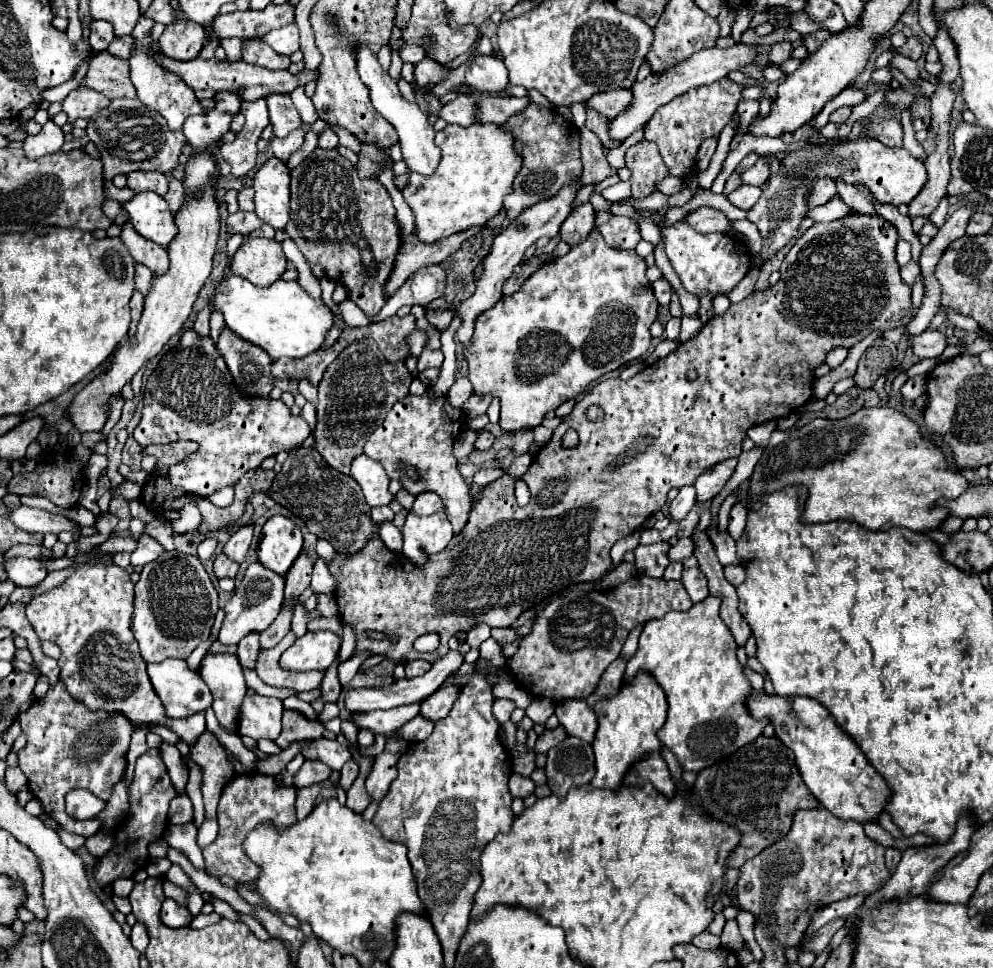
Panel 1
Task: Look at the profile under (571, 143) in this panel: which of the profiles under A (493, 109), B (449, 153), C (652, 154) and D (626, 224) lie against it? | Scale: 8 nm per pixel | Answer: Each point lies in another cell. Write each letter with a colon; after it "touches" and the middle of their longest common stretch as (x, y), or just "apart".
A: touches (515, 114)
B: touches (520, 165)
C: apart
D: apart

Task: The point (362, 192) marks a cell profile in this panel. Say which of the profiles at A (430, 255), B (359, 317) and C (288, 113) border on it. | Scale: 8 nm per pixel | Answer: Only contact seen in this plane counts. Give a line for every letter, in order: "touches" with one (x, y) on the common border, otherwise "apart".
A: touches (390, 271)
B: touches (360, 309)
C: apart

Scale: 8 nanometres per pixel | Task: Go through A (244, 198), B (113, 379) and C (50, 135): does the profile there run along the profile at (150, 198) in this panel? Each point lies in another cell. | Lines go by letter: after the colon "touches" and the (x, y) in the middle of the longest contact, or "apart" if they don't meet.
A: apart
B: touches (176, 228)
C: apart

